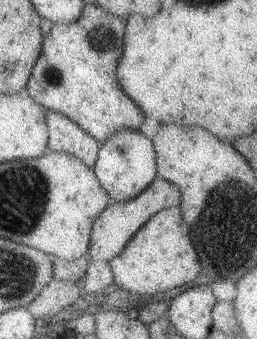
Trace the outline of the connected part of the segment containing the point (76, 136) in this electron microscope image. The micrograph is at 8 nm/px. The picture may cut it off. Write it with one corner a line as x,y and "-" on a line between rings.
46,111
47,150
79,158
88,168
93,168
100,143
67,116
56,111

